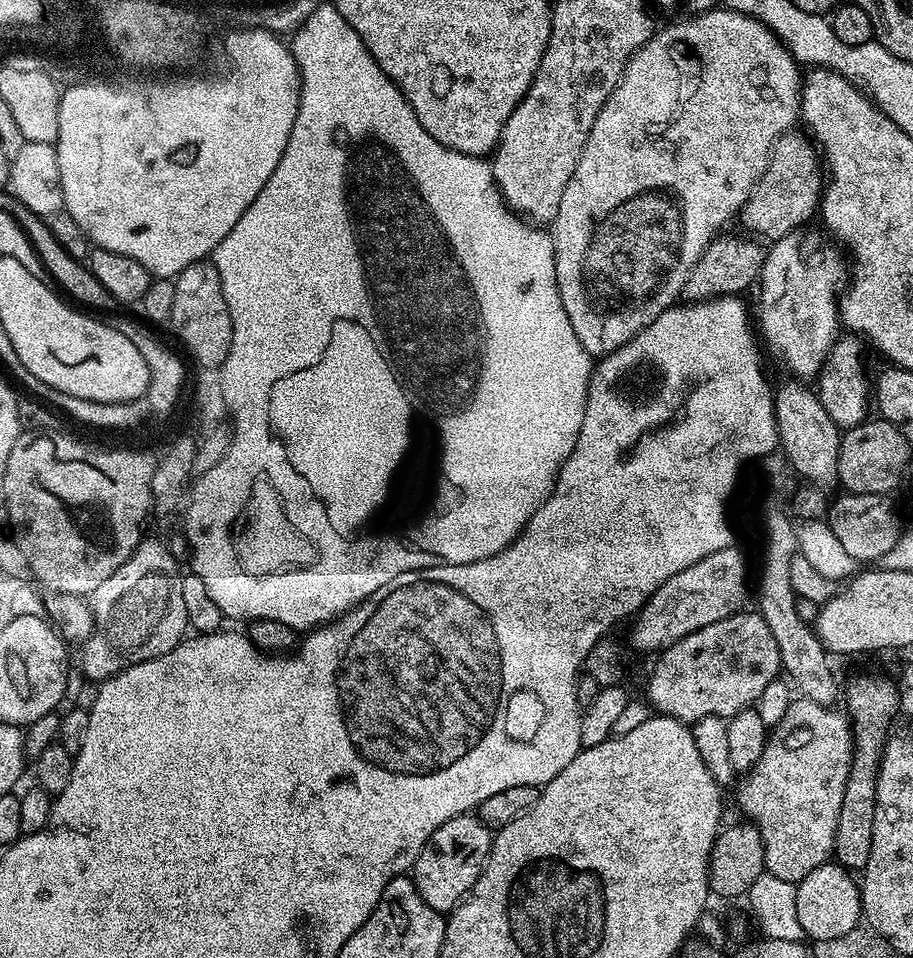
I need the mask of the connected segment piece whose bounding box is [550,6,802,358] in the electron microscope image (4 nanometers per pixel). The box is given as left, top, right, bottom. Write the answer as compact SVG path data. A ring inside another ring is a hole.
M717 6L710 8L706 12L698 12L695 14L685 15L677 24L668 24L664 29L653 31L652 37L644 43L641 48L628 59L628 64L624 68L622 78L618 82L618 86L610 94L610 98L602 106L602 110L596 115L594 126L588 135L586 146L582 150L582 154L578 158L578 166L574 166L574 174L570 174L570 182L566 182L566 190L562 190L562 202L558 202L558 210L556 211L556 219L551 221L550 231L552 233L552 241L554 242L554 250L556 251L556 281L558 282L558 290L562 298L562 304L566 310L566 318L570 318L570 326L574 326L576 337L582 346L588 352L589 356L599 358L607 356L609 352L618 350L626 341L632 340L642 331L647 324L654 322L654 318L658 318L658 314L662 314L667 308L673 307L675 296L681 295L684 284L688 281L688 275L691 274L692 268L698 262L698 258L702 258L702 254L708 248L711 240L717 239L720 227L727 222L728 219L735 217L740 209L744 207L749 196L756 189L756 183L762 178L762 174L768 168L768 160L772 156L772 148L776 145L776 139L784 135L793 127L792 124L797 123L800 116L800 93L802 91L802 68L796 63L796 59L792 57L788 47L774 35L766 25L754 16L748 16L744 12L733 12L727 6Z

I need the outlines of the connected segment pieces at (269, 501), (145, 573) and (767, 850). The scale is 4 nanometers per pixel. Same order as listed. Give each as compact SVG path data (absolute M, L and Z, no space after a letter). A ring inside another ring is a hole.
M256 480L256 484L252 484L252 580L272 580L272 576L312 572L321 559L320 544L288 516L288 504L284 504L284 496L280 496L280 484Z
M144 538L132 557L92 592L92 632L79 645L80 668L90 679L103 682L132 664L170 654L185 639L190 627L182 598L180 568L167 543Z
M796 698L785 710L764 741L764 749L755 764L747 769L744 781L736 792L736 800L747 819L762 834L764 867L766 872L785 882L799 884L810 870L829 863L835 846L839 811L842 810L843 792L850 774L853 736L849 718L843 711L835 712L832 706Z

